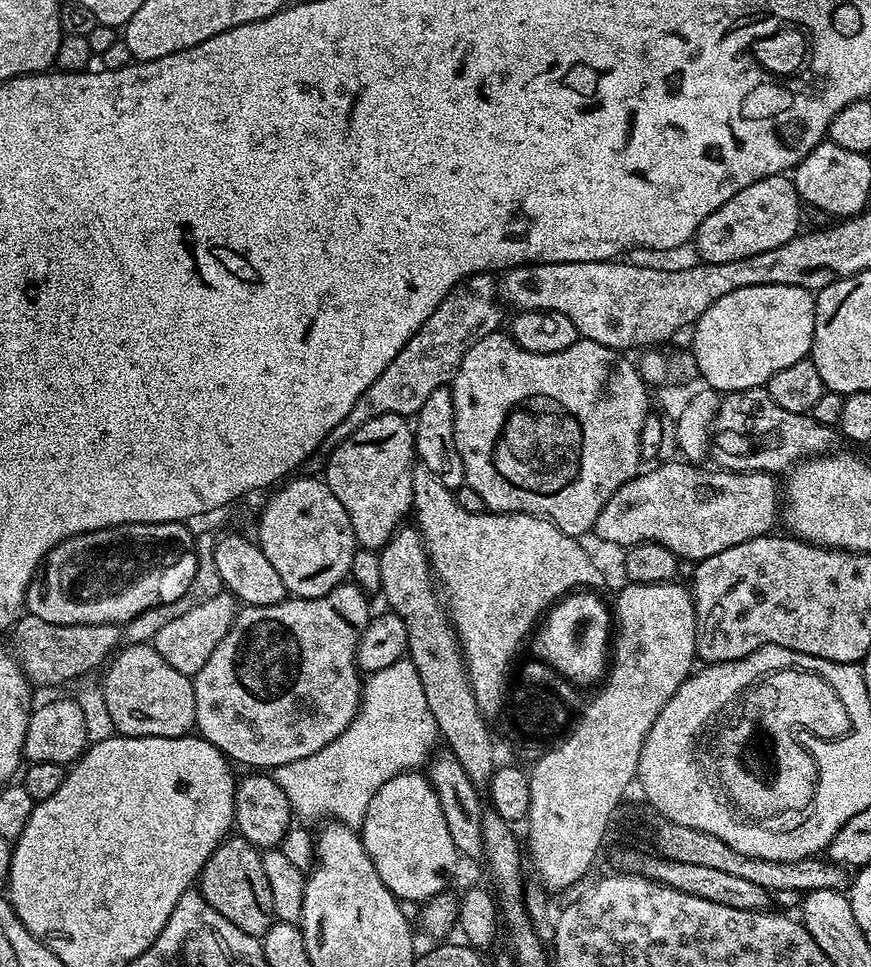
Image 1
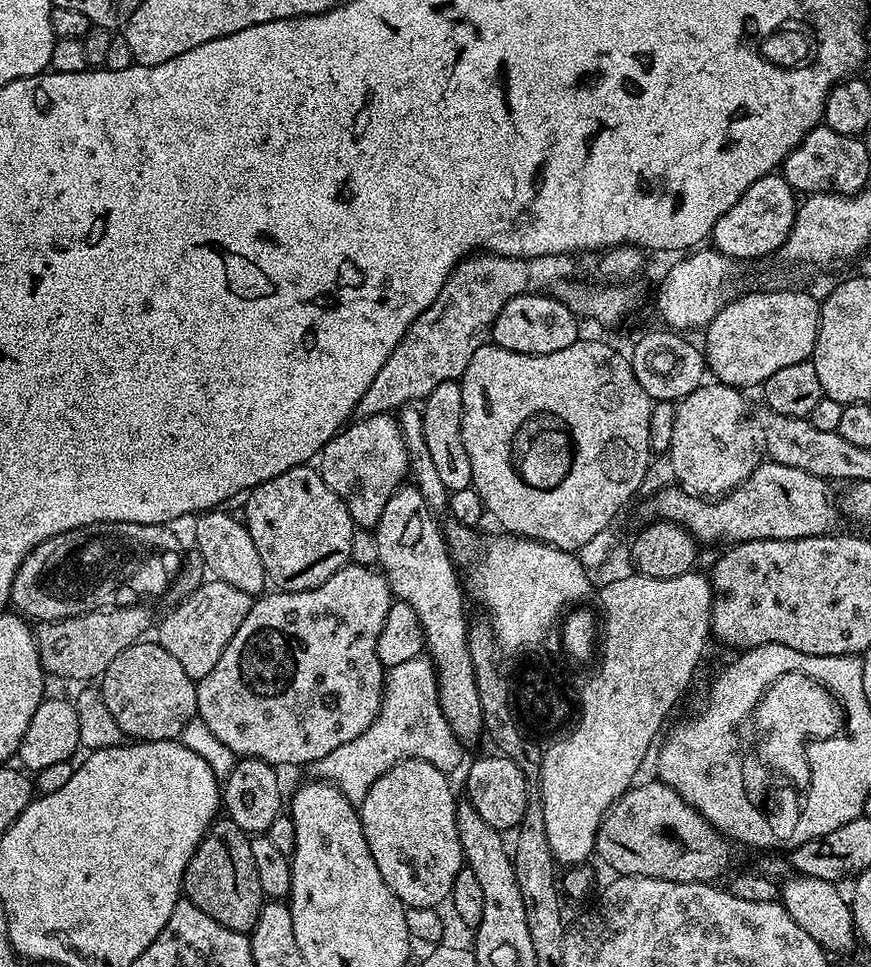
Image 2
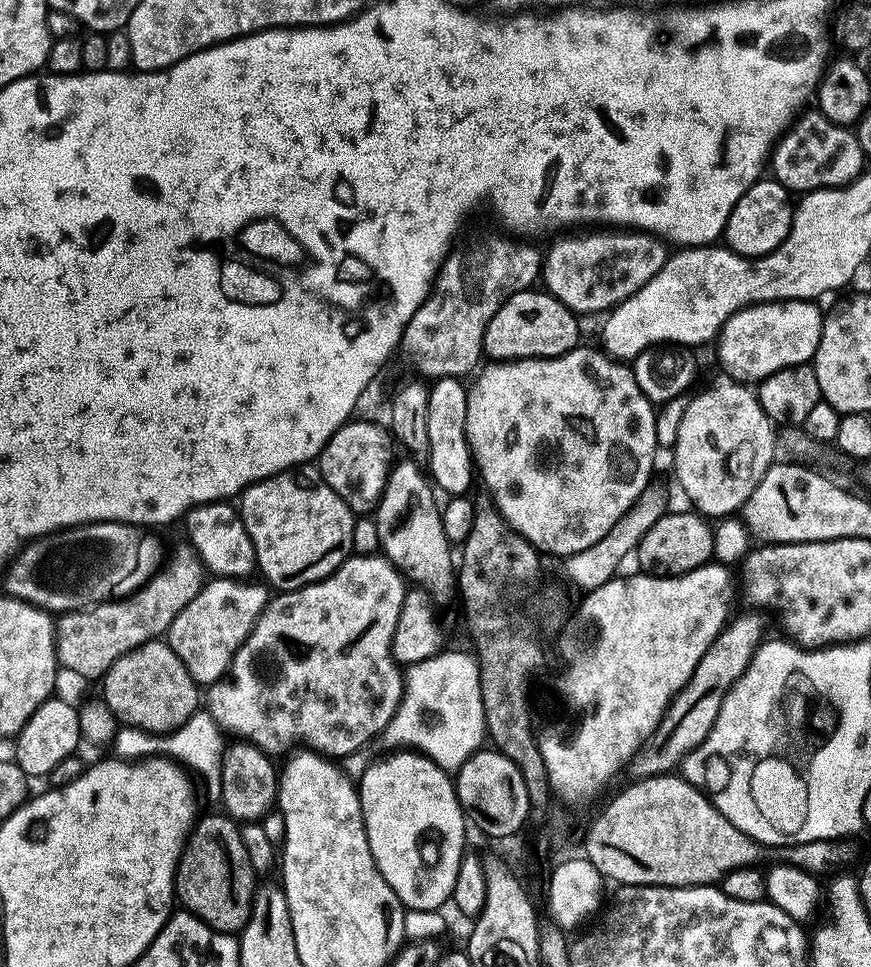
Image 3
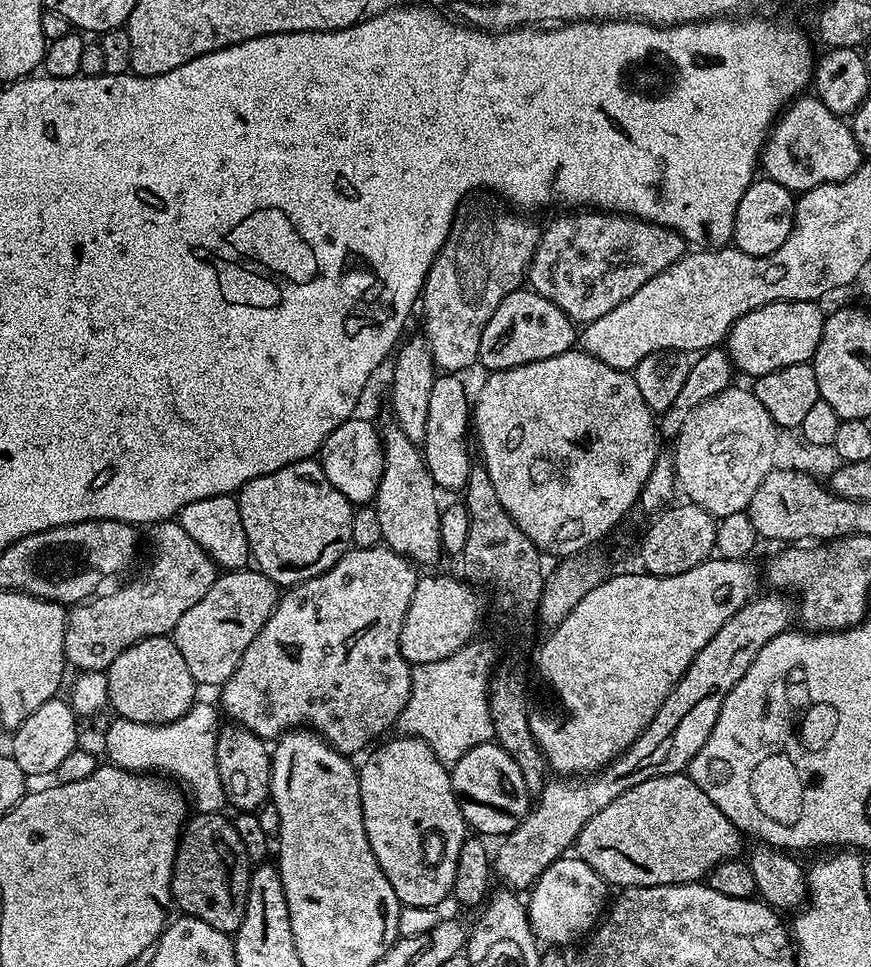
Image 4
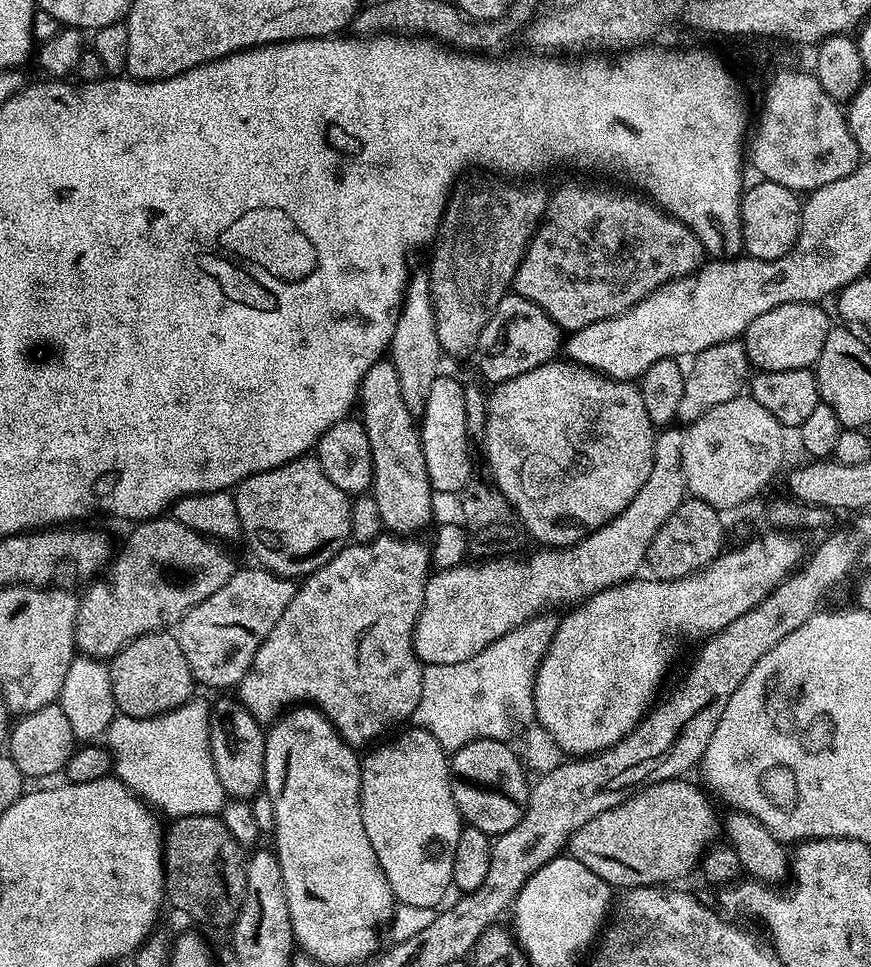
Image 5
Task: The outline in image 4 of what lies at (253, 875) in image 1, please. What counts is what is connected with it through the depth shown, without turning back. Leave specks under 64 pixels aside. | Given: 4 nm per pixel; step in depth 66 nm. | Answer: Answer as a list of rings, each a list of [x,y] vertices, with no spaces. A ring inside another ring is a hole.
[[[197,811],[193,820],[185,823],[172,867],[172,904],[180,907],[183,915],[198,918],[214,930],[235,934],[246,914],[252,868],[235,823],[224,815],[223,811]]]

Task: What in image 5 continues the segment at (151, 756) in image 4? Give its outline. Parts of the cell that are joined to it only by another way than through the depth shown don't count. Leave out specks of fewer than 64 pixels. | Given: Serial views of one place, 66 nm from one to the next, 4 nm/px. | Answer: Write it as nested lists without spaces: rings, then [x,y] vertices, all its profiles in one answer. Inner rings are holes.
[[[193,698],[166,715],[151,716],[148,719],[134,718],[119,713],[107,726],[104,742],[113,757],[115,777],[144,803],[155,811],[166,813],[170,818],[184,816],[215,816],[224,808],[226,797],[222,784],[214,769],[213,755],[210,754],[208,702]]]

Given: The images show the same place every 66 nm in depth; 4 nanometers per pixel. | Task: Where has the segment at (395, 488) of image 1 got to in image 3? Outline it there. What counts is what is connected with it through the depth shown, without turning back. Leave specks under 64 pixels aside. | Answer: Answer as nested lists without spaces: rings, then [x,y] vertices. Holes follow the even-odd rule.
[[[356,418],[343,424],[320,451],[318,467],[322,478],[354,514],[371,513],[380,503],[388,475],[394,467],[392,444],[394,440],[387,427],[379,428],[368,420]]]

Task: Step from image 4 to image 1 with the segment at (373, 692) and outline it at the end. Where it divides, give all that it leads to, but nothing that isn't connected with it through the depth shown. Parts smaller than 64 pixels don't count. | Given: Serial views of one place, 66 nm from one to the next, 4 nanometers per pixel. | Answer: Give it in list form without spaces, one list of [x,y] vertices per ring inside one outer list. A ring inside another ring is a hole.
[[[345,582],[339,584],[330,594],[318,598],[285,598],[282,602],[270,606],[258,606],[250,608],[241,607],[236,613],[236,620],[230,626],[226,638],[218,642],[214,654],[210,654],[206,666],[198,670],[192,685],[194,686],[194,710],[196,711],[195,731],[205,740],[223,752],[229,761],[237,765],[249,764],[252,770],[271,770],[278,766],[286,766],[286,762],[298,762],[298,758],[310,758],[310,754],[318,754],[322,746],[326,746],[350,726],[350,722],[356,716],[360,708],[360,694],[362,691],[362,673],[356,663],[356,650],[360,646],[360,638],[364,634],[364,627],[368,625],[370,611],[368,612],[369,597],[358,585]]]

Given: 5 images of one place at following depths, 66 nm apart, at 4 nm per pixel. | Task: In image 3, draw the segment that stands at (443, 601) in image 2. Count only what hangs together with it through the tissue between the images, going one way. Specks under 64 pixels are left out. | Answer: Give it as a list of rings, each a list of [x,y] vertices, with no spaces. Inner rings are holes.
[[[397,463],[393,467],[380,503],[374,509],[380,552],[400,571],[405,581],[412,583],[413,580],[416,583],[413,585],[427,593],[433,601],[448,600],[454,596],[458,584],[454,571],[454,548],[446,538],[440,517],[441,505],[438,500],[436,504],[437,493],[425,469],[419,463],[407,463]]]

